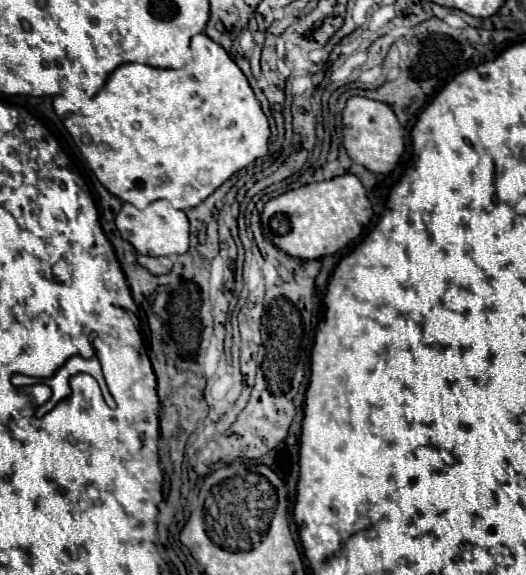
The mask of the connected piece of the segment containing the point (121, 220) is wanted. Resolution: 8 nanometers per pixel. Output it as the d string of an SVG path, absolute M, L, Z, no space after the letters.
M154 201L146 209L136 209L130 203L122 205L122 211L116 217L116 227L120 235L132 243L136 253L152 255L152 257L172 257L188 251L188 217L184 211L174 209L168 201Z

